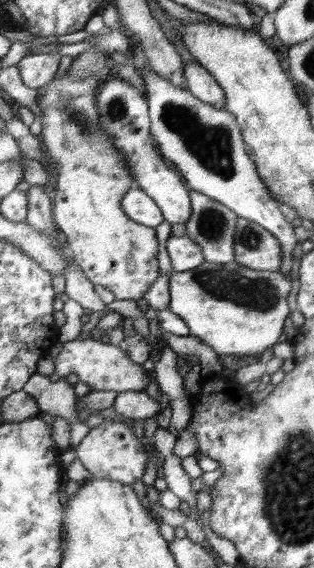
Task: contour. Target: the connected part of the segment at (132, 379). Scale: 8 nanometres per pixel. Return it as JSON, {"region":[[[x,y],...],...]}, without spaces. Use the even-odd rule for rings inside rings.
{"region":[[[89,338],[81,341],[76,339],[65,343],[63,349],[54,359],[55,371],[49,377],[51,382],[57,382],[61,377],[69,374],[77,374],[79,381],[85,382],[92,391],[115,391],[115,392],[139,392],[145,391],[153,378],[151,373],[131,361],[127,353],[119,347],[95,341]]]}

